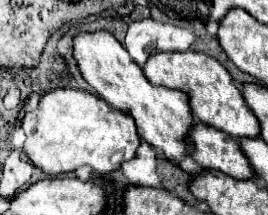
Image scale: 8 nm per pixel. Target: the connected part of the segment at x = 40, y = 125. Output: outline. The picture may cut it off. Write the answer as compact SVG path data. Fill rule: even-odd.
M56 88L40 98L40 104L26 112L20 120L20 128L26 132L26 144L22 152L44 174L58 176L74 172L80 166L90 166L96 174L108 174L122 162L134 158L140 144L134 120L108 106L102 98L74 88Z

